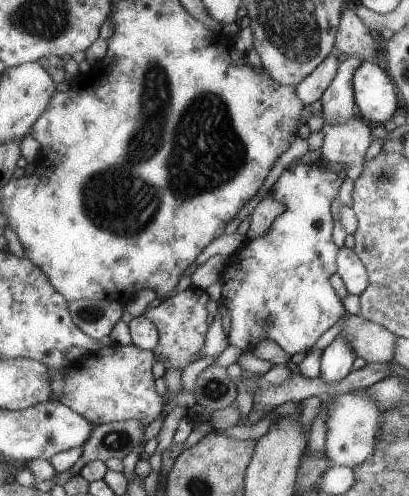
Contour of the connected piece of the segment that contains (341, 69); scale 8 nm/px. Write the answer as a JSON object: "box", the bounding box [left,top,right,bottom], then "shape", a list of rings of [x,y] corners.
{"box":[320,55,364,125],"shape":[[[358,55],[343,56],[338,63],[335,77],[320,95],[321,116],[327,125],[342,124],[359,119],[359,110],[353,99],[352,73],[364,60]]]}

